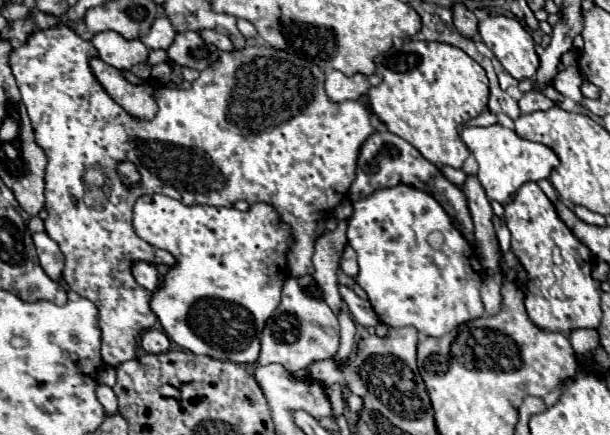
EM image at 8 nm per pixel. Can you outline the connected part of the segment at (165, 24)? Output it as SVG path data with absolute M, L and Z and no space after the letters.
M160 16L154 20L150 32L142 38L142 42L146 44L146 48L154 48L154 50L164 48L166 50L168 44L172 44L174 36L176 36L176 30L172 28L170 20L166 16Z

